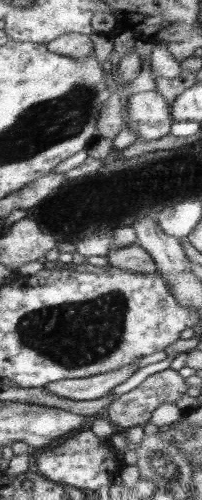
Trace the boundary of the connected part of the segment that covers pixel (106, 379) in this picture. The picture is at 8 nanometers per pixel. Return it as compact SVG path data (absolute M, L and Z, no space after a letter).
M139 360L108 373L87 378L65 378L65 380L50 382L43 387L69 400L97 400L97 398L108 396L115 386L123 384L137 370L139 370Z

